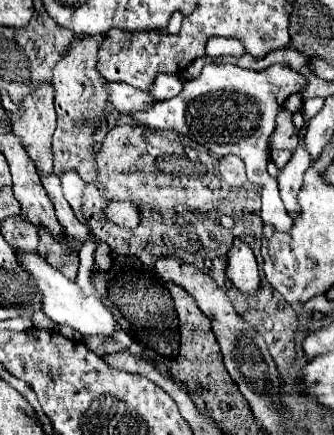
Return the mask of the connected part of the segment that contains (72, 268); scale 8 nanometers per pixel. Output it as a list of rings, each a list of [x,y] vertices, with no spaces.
[[[44,227],[38,229],[38,239],[40,239],[38,253],[44,259],[48,259],[48,263],[56,267],[64,277],[74,281],[78,273],[78,249],[82,247],[80,241],[76,241],[66,233],[62,239],[58,239],[54,233],[50,233]]]

